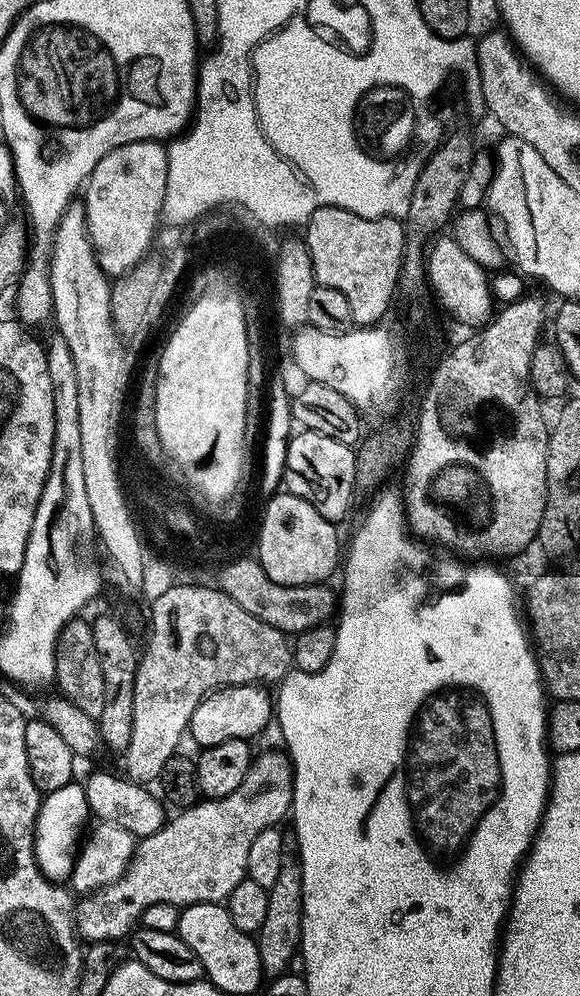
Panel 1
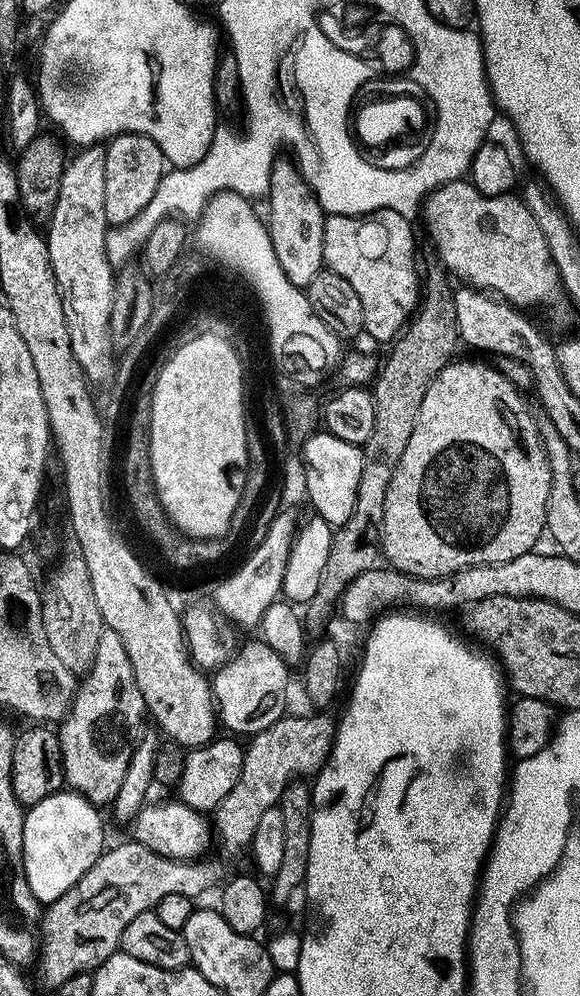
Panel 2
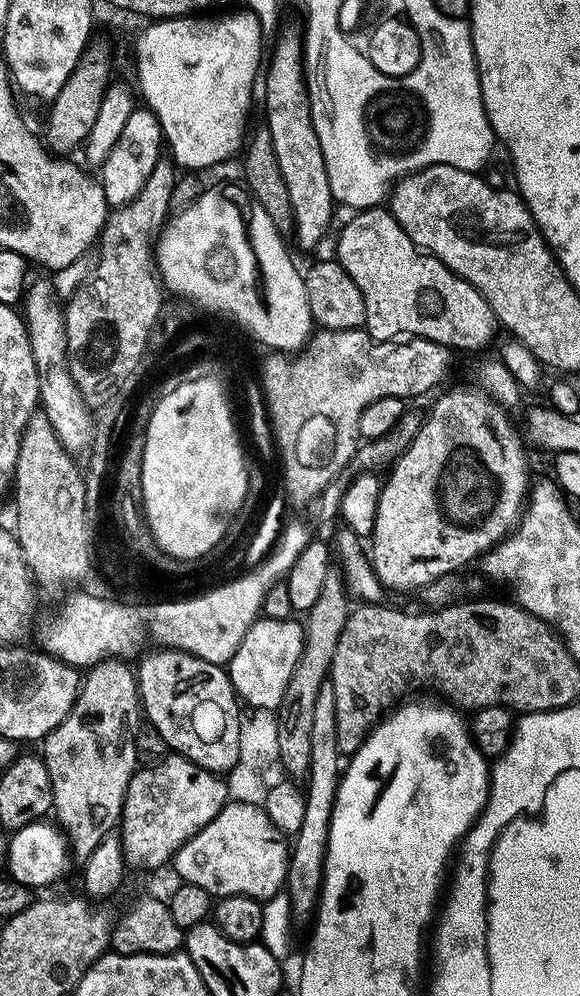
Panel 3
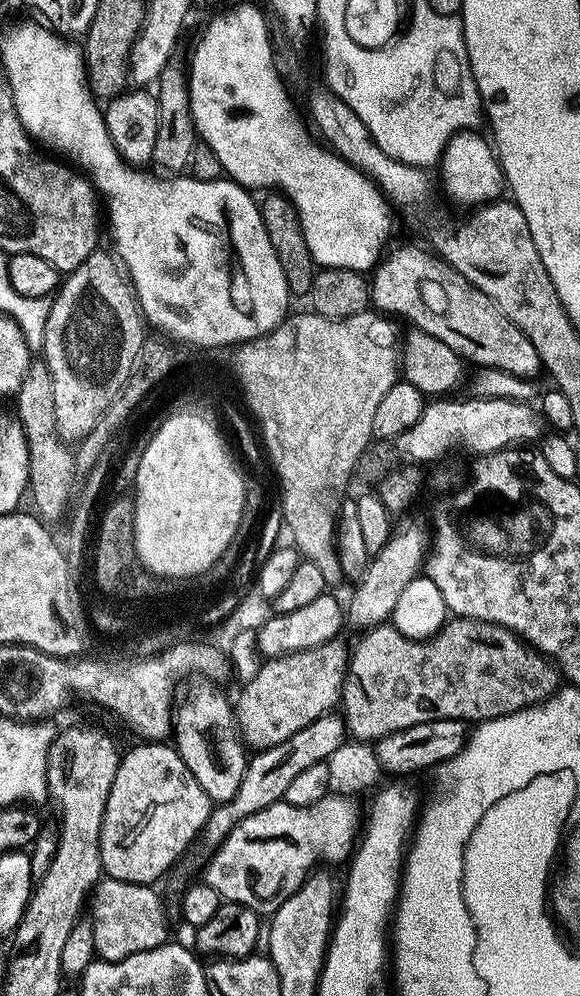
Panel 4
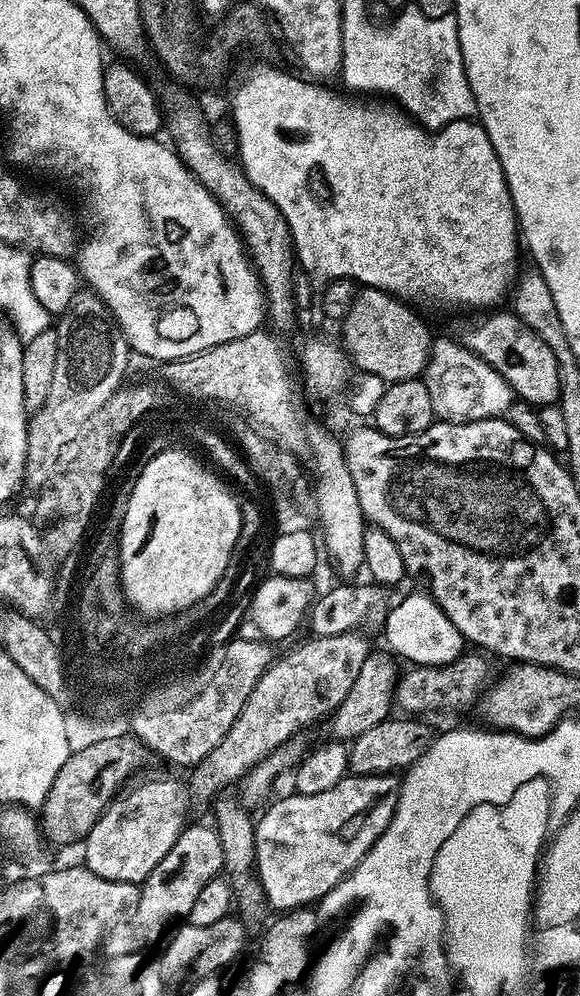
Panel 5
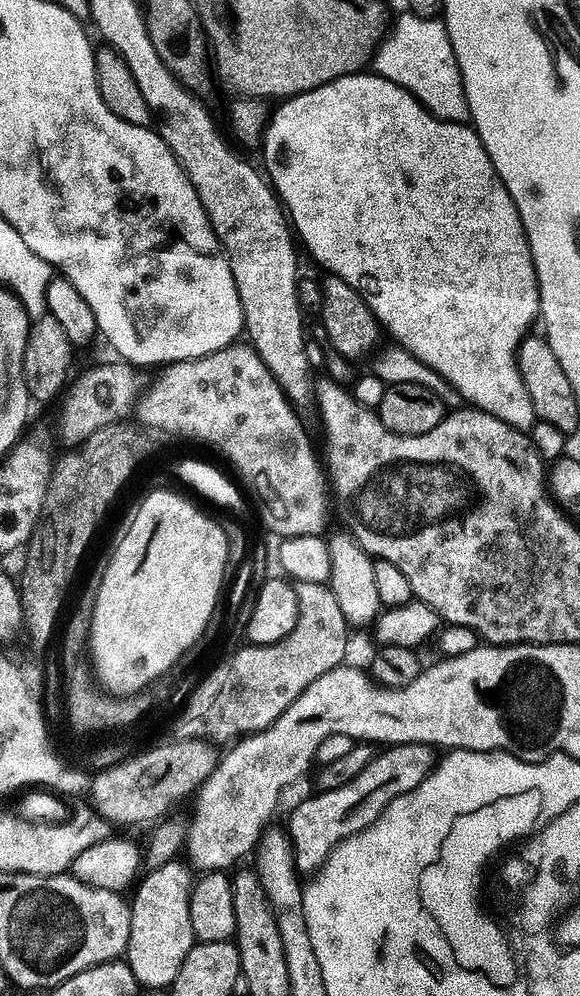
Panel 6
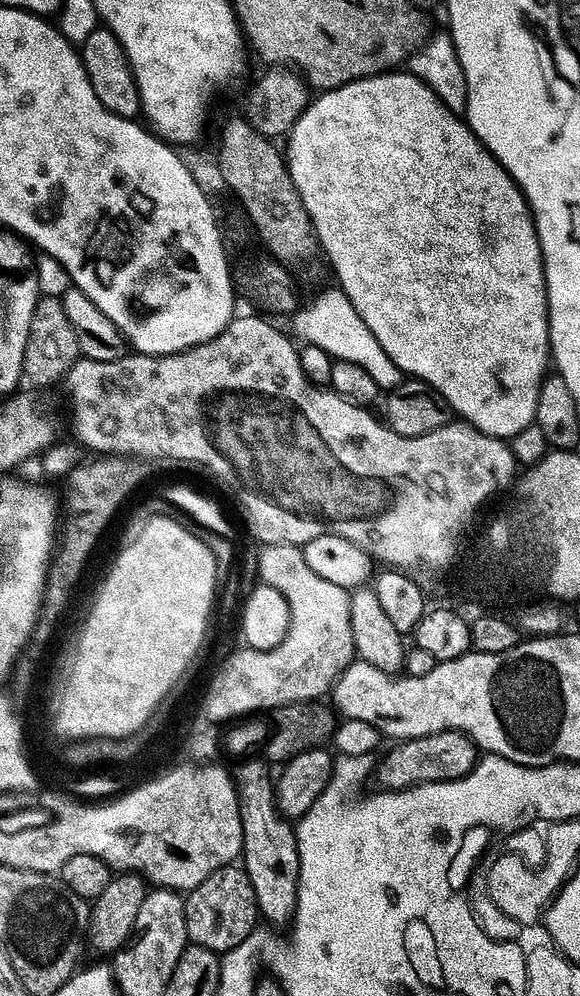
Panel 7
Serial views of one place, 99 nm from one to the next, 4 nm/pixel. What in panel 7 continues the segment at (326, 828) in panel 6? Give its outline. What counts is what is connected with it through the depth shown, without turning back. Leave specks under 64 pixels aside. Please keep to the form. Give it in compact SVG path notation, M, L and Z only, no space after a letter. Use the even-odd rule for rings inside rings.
M438 732L417 740L405 740L397 743L395 747L376 772L377 778L380 779L379 787L384 790L403 790L416 788L419 784L449 784L451 780L461 780L476 769L482 756L480 749L464 732Z

